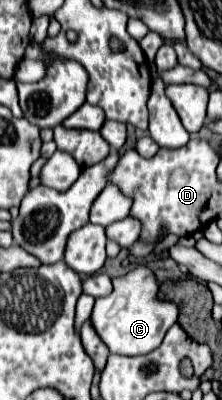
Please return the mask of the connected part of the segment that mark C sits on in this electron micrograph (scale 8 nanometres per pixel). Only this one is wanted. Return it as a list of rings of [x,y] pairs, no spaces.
[[[145,266],[113,278],[113,292],[105,298],[95,300],[95,308],[91,314],[91,324],[99,338],[107,344],[113,354],[123,356],[139,356],[155,350],[171,324],[179,318],[179,306],[167,300],[157,298],[159,284],[155,275]]]

